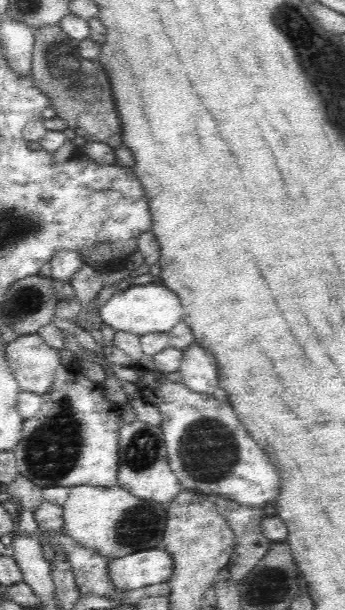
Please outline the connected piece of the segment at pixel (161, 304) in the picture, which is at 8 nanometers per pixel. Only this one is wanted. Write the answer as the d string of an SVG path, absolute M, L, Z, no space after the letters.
M157 283L133 285L125 291L118 291L99 309L99 318L113 329L134 333L168 333L181 319L181 301L171 289Z

